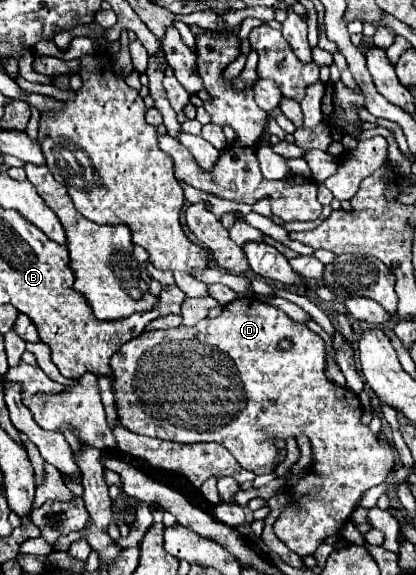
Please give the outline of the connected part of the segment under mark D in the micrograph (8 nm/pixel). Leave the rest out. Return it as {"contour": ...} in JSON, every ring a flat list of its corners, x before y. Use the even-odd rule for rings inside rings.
{"contour":[[237,298,231,304,227,304,223,308,223,312,217,318,205,318,195,326,177,326,177,328,167,328,167,330,151,330,151,332,143,332,141,336,129,340,127,344,121,346,121,350,111,358,111,366,113,366,113,390,115,390,115,404,117,404,117,416,119,422,123,422,125,428,129,428,131,432,143,434,143,436,153,436,153,438,163,438,163,440,175,440,181,444,195,444,195,442,217,442,223,444,233,456,235,460,245,468,251,470,253,474,269,474,277,468,277,456,281,454,279,450,275,450,275,438,283,438,287,440,289,436,299,436,305,434,311,442,311,466,309,470,303,474,303,478,299,478,299,482,291,488,287,488,287,496,289,502,285,504,281,516,277,518,277,522,273,524,273,530,277,534,277,538,281,542,287,544,289,550,293,550,299,556,307,556,313,554,317,550,317,546,327,538,327,536,335,536,343,530,345,522,349,520,349,516,353,514,353,510,359,506,359,500,363,496,363,492,367,492,369,488,381,484,387,478,387,472,393,468,395,464,395,452,389,444,381,442,377,438,377,434,373,434,369,430,369,426,361,424,361,402,357,400,357,394,351,392,349,388,339,388,335,386,327,376,325,376,325,368,327,368,327,348,325,348,325,340,309,330,305,324,293,322,285,312,281,312,279,308,273,308,257,298],[281,338,291,338,293,340,293,348,287,352,281,352,277,348]]}

